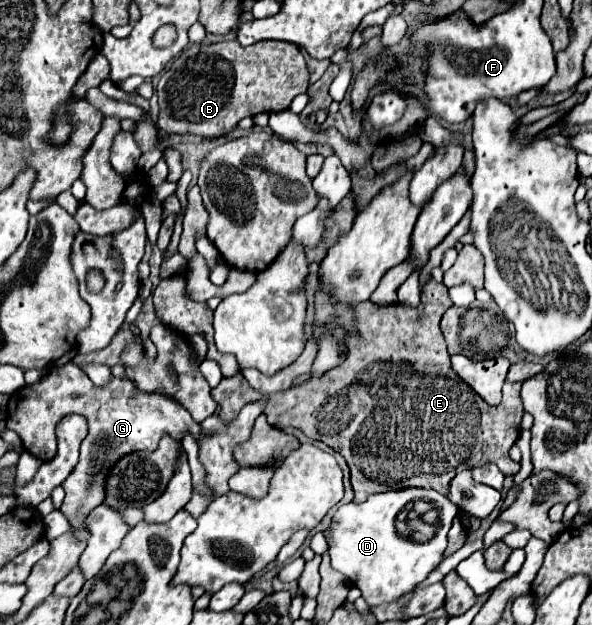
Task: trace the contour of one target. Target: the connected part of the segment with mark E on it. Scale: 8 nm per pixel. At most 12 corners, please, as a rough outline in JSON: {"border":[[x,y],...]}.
{"border":[[357,304],[349,358],[279,394],[353,502],[519,472],[521,384],[489,406],[419,308]]}

